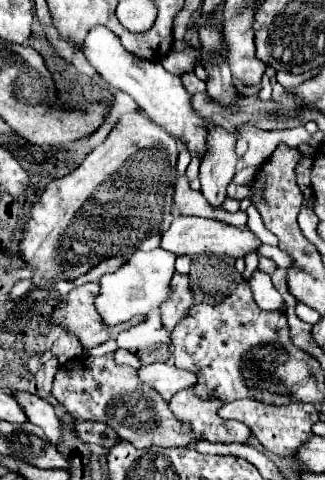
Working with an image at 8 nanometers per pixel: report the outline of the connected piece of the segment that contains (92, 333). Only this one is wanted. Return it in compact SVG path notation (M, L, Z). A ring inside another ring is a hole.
M96 282L74 286L68 294L68 300L62 300L52 314L52 322L64 324L68 332L80 338L80 344L84 348L100 346L102 342L116 338L122 330L128 330L130 326L140 322L140 318L132 318L124 324L106 326L94 304L98 292L100 292L100 286Z

